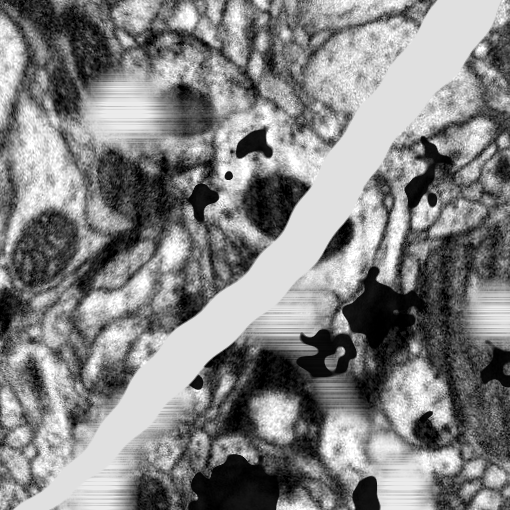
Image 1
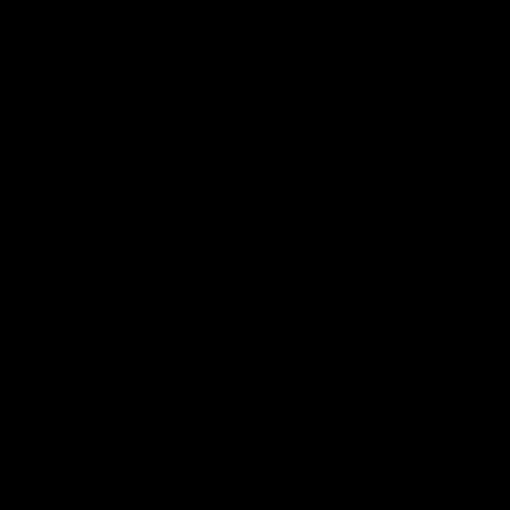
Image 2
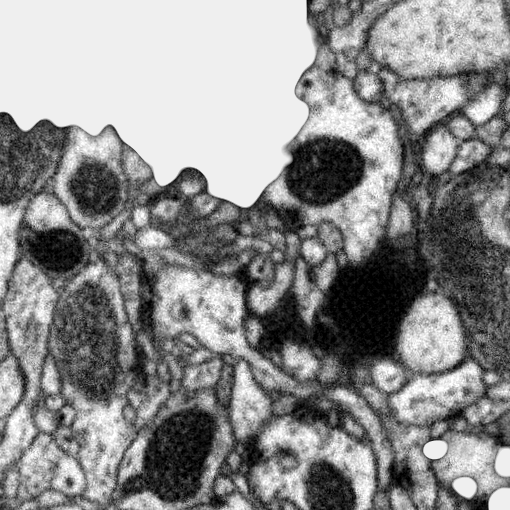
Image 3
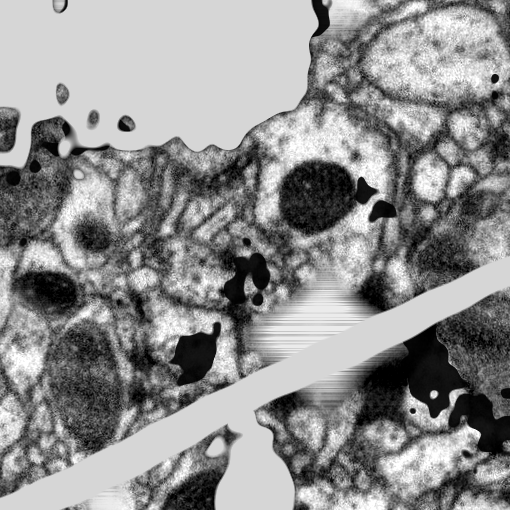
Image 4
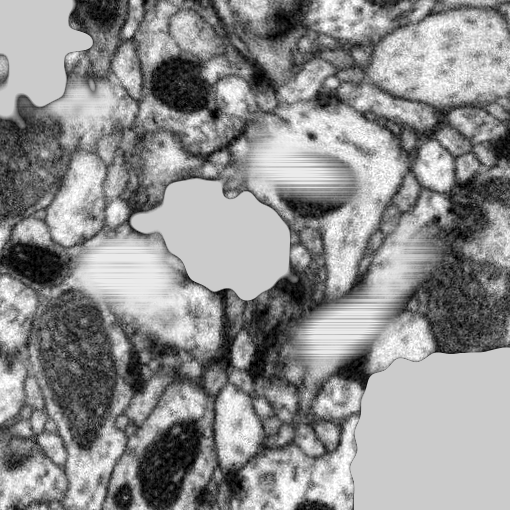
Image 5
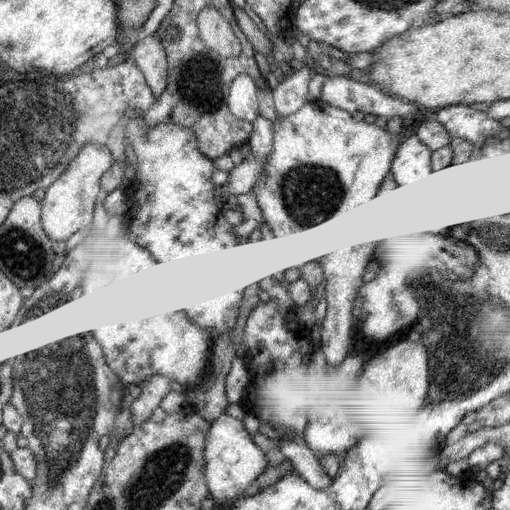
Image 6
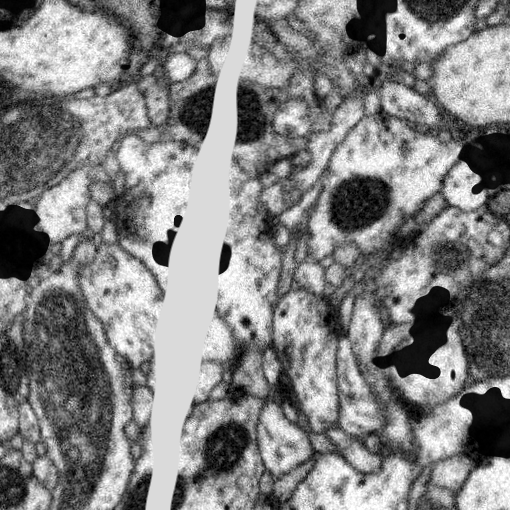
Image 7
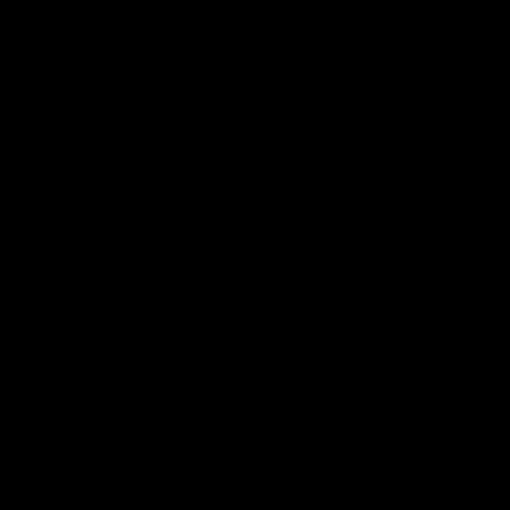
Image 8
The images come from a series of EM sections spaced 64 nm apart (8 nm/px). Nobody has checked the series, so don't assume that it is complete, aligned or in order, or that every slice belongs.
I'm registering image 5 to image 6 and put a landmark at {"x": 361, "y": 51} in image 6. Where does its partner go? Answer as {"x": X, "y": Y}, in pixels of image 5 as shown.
{"x": 370, "y": 49}

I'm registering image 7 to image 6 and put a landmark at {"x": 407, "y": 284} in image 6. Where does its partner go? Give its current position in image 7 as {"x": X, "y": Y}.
{"x": 437, "y": 264}

